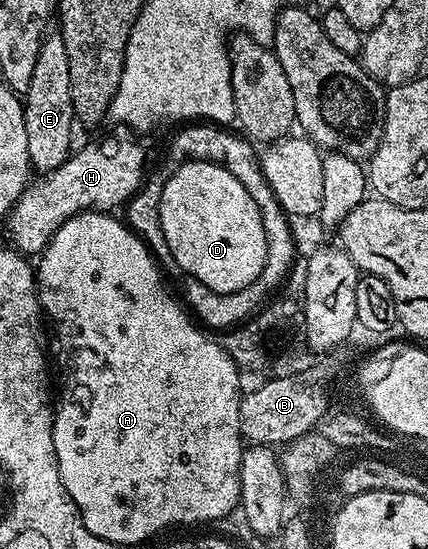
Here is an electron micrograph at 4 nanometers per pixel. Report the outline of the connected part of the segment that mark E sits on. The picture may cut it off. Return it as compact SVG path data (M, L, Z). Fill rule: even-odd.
M50 32L43 37L40 52L36 52L32 80L28 80L22 111L24 128L28 131L28 156L31 167L38 172L60 168L60 164L64 164L64 160L72 153L70 141L74 138L74 126L76 127L72 80L68 73L68 51L64 48L61 33Z

